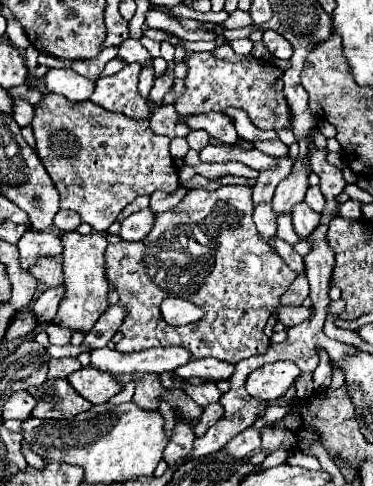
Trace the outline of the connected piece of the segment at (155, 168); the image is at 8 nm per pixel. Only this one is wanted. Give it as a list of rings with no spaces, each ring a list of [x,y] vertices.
[[[46,94],[34,110],[36,116],[32,120],[32,128],[36,136],[36,150],[46,172],[54,180],[56,190],[60,192],[60,208],[78,212],[82,222],[90,224],[94,230],[108,230],[108,226],[116,220],[120,210],[126,204],[130,204],[136,196],[150,196],[156,190],[164,190],[168,194],[178,190],[178,170],[168,148],[170,138],[154,134],[146,120],[126,118],[126,114],[108,112],[90,100],[70,102],[60,94]]]

